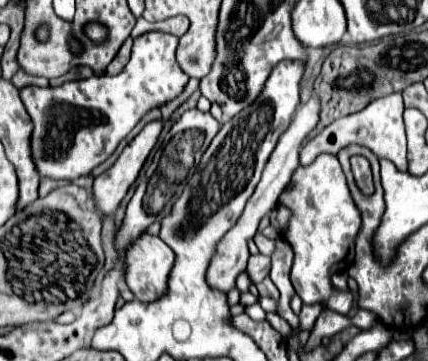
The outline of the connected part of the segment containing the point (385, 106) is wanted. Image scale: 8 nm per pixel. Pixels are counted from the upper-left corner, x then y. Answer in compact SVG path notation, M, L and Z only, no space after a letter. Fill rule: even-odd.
M391 93L387 97L379 97L373 103L369 103L363 111L345 115L329 123L319 135L309 139L301 149L301 165L309 165L319 153L333 153L337 155L339 149L343 149L349 143L365 145L369 147L377 157L389 159L395 163L399 171L407 171L407 139L405 127L403 127L403 97L399 93Z

